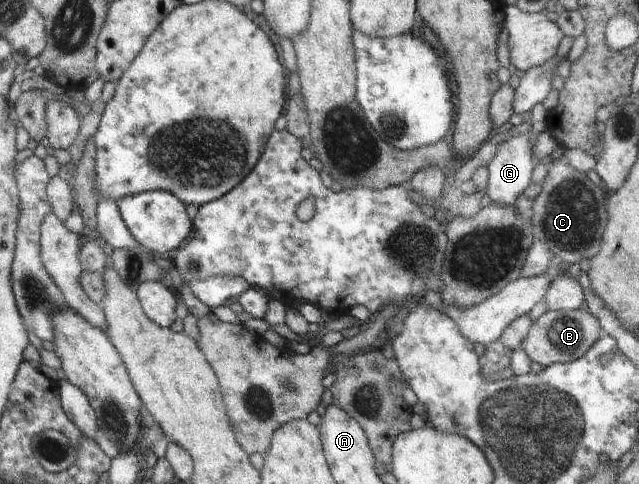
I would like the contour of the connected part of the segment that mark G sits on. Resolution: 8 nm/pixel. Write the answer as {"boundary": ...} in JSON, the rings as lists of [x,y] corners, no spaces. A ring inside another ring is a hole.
{"boundary":[[[515,134],[507,138],[488,163],[488,197],[492,204],[512,207],[532,183],[532,155],[528,135]]]}

